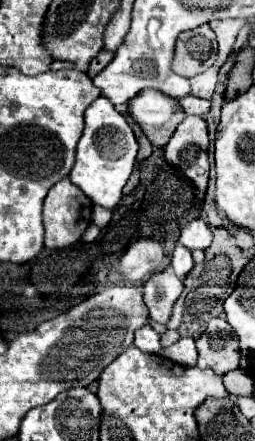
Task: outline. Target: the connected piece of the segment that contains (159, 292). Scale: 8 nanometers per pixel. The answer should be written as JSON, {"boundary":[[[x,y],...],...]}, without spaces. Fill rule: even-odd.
{"boundary":[[[168,267],[162,273],[154,273],[142,285],[142,291],[144,291],[144,303],[148,305],[148,311],[150,311],[150,319],[158,323],[168,323],[174,303],[184,291],[184,285],[176,277],[172,267]]]}

